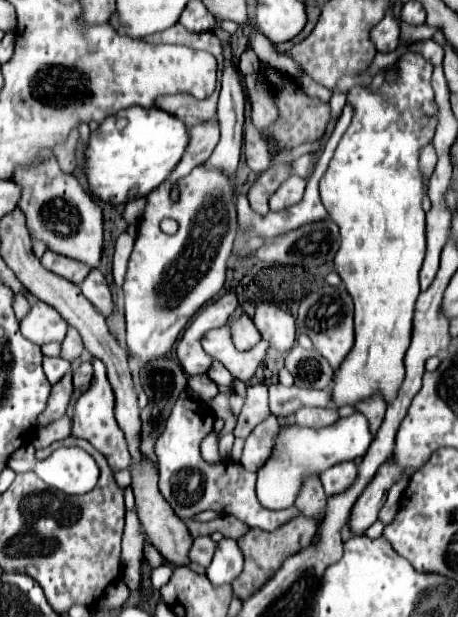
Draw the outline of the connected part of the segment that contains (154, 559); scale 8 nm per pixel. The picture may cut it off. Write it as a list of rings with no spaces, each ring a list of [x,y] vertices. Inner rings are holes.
[[[146,541],[144,545],[144,557],[153,568],[157,568],[163,564],[161,554],[149,541]]]

